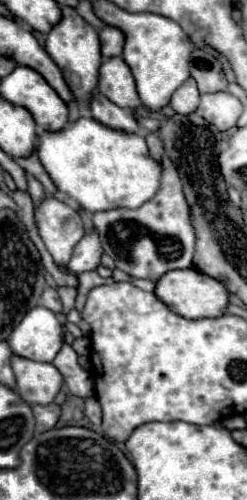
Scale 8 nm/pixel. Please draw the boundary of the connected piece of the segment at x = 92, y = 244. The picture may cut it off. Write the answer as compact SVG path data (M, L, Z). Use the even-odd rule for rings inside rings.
M91 230L75 246L71 262L67 264L67 270L77 272L77 274L95 270L99 266L99 262L101 262L101 256L103 256L103 248L101 248L99 234L97 234L97 230Z

